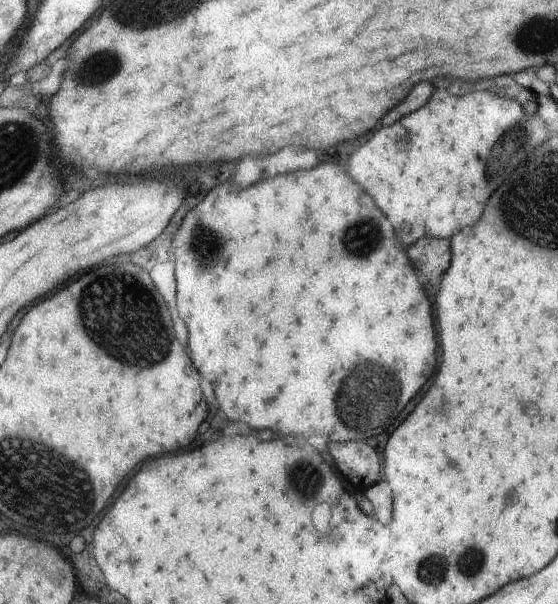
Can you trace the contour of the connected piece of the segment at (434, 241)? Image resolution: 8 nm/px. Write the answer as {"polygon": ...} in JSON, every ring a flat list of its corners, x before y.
{"polygon":[[421,238,413,246,409,246,407,254,417,272,421,272,423,282,439,280,441,274,449,268,451,262,450,240,443,238]]}

